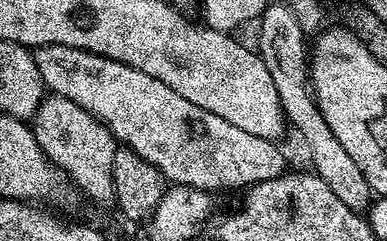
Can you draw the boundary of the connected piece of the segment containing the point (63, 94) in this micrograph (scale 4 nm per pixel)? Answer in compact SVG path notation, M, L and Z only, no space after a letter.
M61 44L37 46L33 53L44 87L54 97L73 100L73 104L85 108L94 118L102 120L111 129L116 143L141 156L151 166L156 166L168 183L208 192L227 188L244 189L265 180L277 179L288 169L286 160L272 139L250 135L221 119L221 116L198 108L197 104L189 104L189 100L185 100L185 96L177 96L169 84L161 84L161 80L145 76L145 72L137 68L129 68L112 58Z

